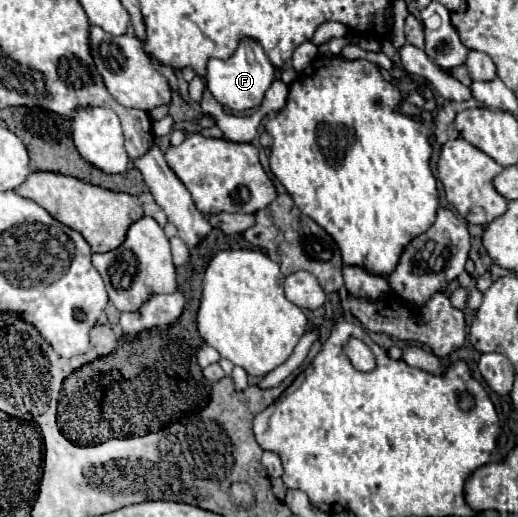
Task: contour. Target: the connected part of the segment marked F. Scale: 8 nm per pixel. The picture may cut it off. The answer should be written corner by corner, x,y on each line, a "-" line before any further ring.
243,38
235,54
227,60
209,60
207,64
207,84
211,94
231,110
251,110
257,108
265,96
265,90
275,80
275,68
269,62
263,46
253,38

